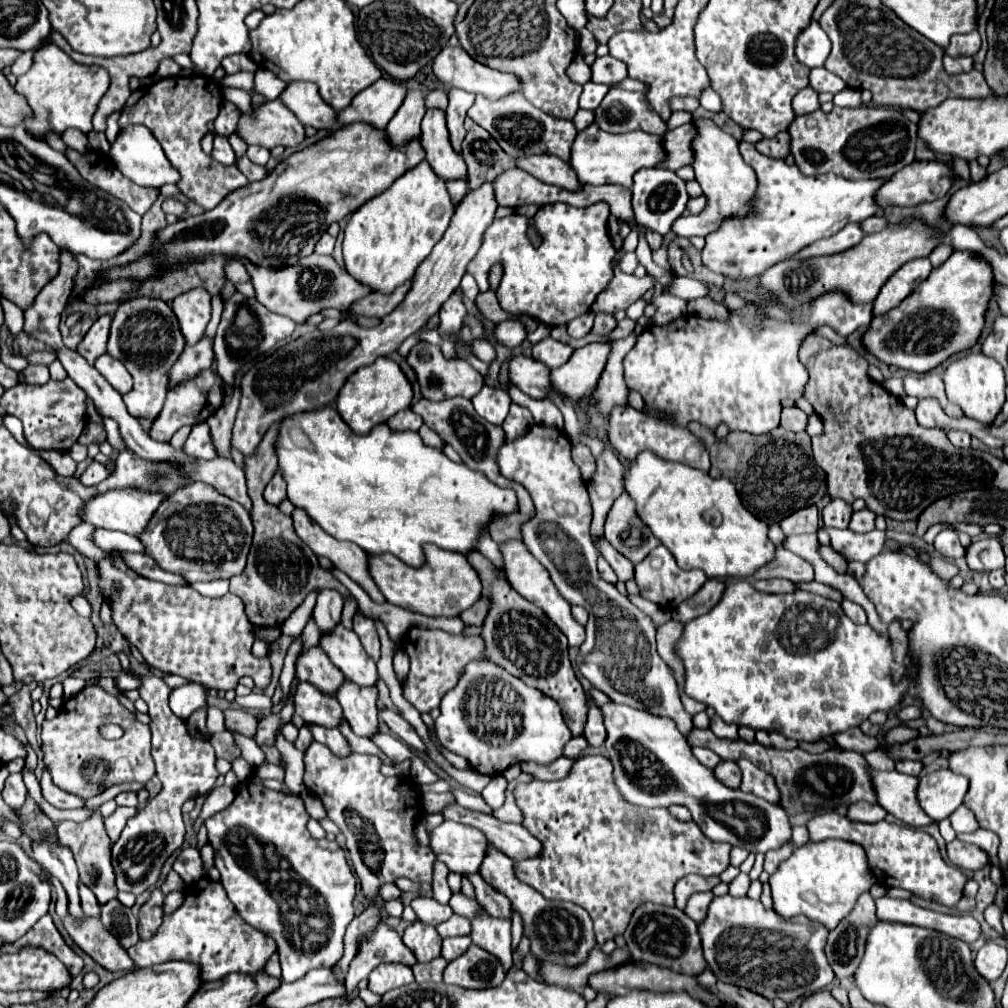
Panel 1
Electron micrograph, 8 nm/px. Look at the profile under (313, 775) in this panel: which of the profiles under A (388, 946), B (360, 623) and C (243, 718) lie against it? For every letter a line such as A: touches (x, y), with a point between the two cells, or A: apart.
A: touches (359, 948)
B: apart
C: apart

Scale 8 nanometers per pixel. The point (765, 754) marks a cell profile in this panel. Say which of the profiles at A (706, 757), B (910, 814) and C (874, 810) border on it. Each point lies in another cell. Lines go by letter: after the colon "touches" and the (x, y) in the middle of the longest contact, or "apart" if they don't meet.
A: touches (709, 748)
B: touches (872, 785)
C: touches (863, 800)

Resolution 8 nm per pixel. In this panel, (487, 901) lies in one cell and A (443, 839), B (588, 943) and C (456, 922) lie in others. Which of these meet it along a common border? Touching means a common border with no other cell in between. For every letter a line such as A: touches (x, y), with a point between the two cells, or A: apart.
A: touches (470, 872)
B: touches (497, 891)
C: apart

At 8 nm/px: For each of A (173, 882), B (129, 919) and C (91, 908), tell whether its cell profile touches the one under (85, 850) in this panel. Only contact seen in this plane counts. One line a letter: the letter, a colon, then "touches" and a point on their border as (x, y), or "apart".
A: apart
B: touches (108, 901)
C: touches (91, 891)

